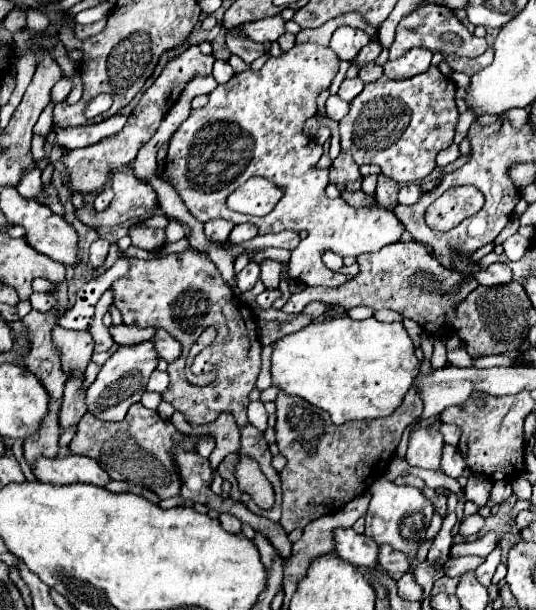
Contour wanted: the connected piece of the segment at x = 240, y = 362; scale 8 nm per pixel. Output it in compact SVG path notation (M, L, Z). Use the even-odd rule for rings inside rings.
M187 249L187 251L183 251L183 253L175 253L175 255L169 255L169 257L157 259L157 261L155 261L155 259L129 259L129 263L131 263L129 271L127 271L123 277L119 277L119 279L109 287L109 289L113 291L113 305L121 311L123 323L140 328L161 327L161 329L169 331L169 335L173 335L173 337L181 343L181 347L183 347L181 357L179 357L175 363L171 361L169 367L167 367L171 385L167 387L167 393L163 393L161 397L163 397L167 403L171 403L177 411L181 411L181 413L187 417L187 421L189 421L191 425L211 423L211 421L215 421L215 417L219 417L219 413L231 413L231 415L235 417L235 421L237 421L237 425L239 425L239 429L241 429L241 453L253 457L253 459L261 465L265 477L271 481L271 485L273 485L273 489L275 489L275 497L277 497L277 499L275 499L275 507L273 507L271 511L263 511L263 509L254 504L254 501L248 494L239 491L237 480L234 476L237 459L223 459L221 465L217 467L217 473L219 473L223 479L231 481L232 488L229 497L231 497L233 501L240 501L253 513L263 515L263 517L267 517L267 519L271 519L271 521L277 523L279 517L281 517L281 481L279 481L279 473L271 467L271 457L273 457L273 455L271 455L271 451L269 451L269 445L267 445L263 433L261 433L259 429L255 429L255 427L247 421L247 405L249 405L247 395L249 395L249 391L255 387L257 375L259 375L259 371L261 371L261 343L259 343L259 337L257 337L257 317L255 317L255 313L253 313L245 303L243 303L243 307L241 307L241 303L239 303L239 299L233 295L231 287L221 279L221 273L219 273L219 269L215 267L215 263L213 263L209 257L201 255L199 251ZM209 325L215 327L217 333L221 333L225 375L223 375L223 379L217 379L215 383L211 383L211 385L207 385L207 387L193 387L193 385L189 385L187 379L185 379L185 359L187 359L187 353L189 353L189 349L191 349L191 345L193 345L193 341L195 341L195 333L203 333L203 329L209 327Z

